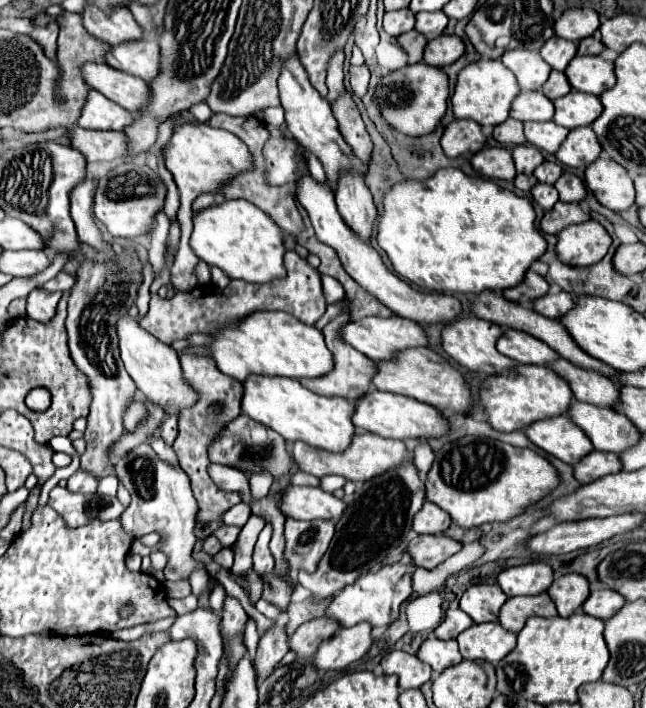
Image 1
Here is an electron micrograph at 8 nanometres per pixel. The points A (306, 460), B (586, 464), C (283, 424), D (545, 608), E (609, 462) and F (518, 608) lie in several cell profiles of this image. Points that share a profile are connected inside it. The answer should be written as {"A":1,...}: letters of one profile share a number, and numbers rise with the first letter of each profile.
{"A":1,"B":2,"C":3,"D":4,"E":2,"F":4}

